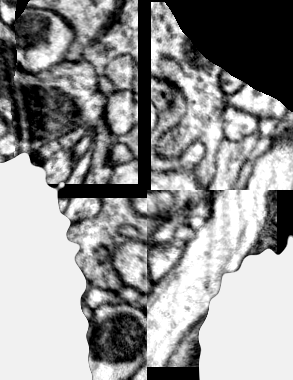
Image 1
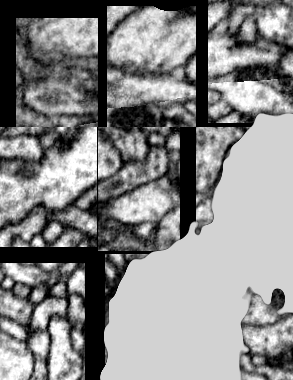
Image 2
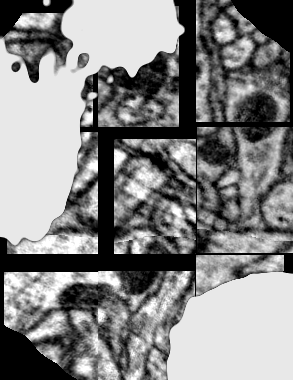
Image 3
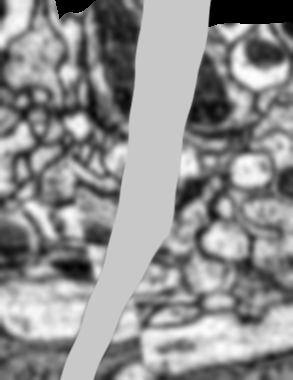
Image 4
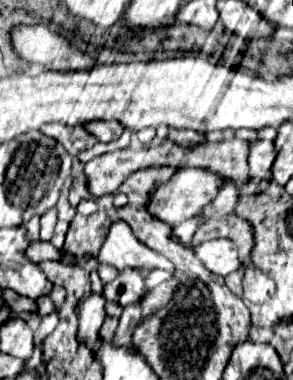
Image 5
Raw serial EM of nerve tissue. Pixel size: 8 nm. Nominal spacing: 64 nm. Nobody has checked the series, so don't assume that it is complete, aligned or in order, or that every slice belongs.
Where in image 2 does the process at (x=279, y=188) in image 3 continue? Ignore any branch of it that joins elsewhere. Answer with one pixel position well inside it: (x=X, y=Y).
(x=217, y=55)

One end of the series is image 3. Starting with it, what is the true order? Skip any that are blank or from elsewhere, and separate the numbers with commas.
3, 2, 4, 1, 5

